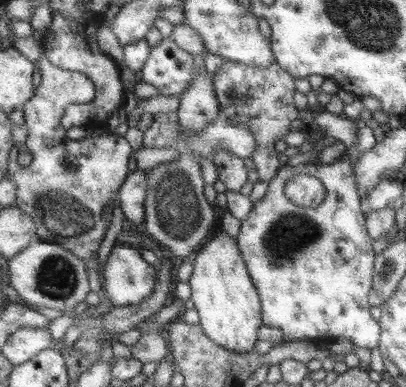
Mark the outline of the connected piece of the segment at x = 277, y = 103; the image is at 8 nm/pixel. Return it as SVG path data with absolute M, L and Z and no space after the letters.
M222 59L215 71L213 88L218 100L219 113L229 117L233 126L251 132L255 140L255 151L251 160L259 181L269 182L280 166L279 153L275 151L275 139L289 133L289 124L297 118L298 108L294 105L294 78L275 61L267 68L257 68Z

